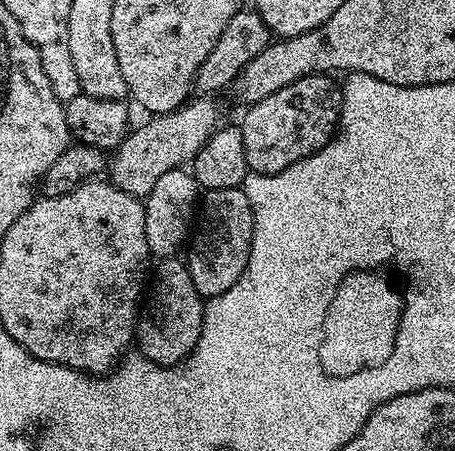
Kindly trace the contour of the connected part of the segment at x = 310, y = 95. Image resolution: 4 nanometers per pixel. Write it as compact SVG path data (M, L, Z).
M329 74L299 78L299 82L291 82L291 86L283 86L283 90L275 90L275 94L267 94L267 98L244 109L245 117L239 120L239 127L250 173L275 174L287 170L287 166L315 154L334 136L341 119L341 84L333 80L336 79Z

